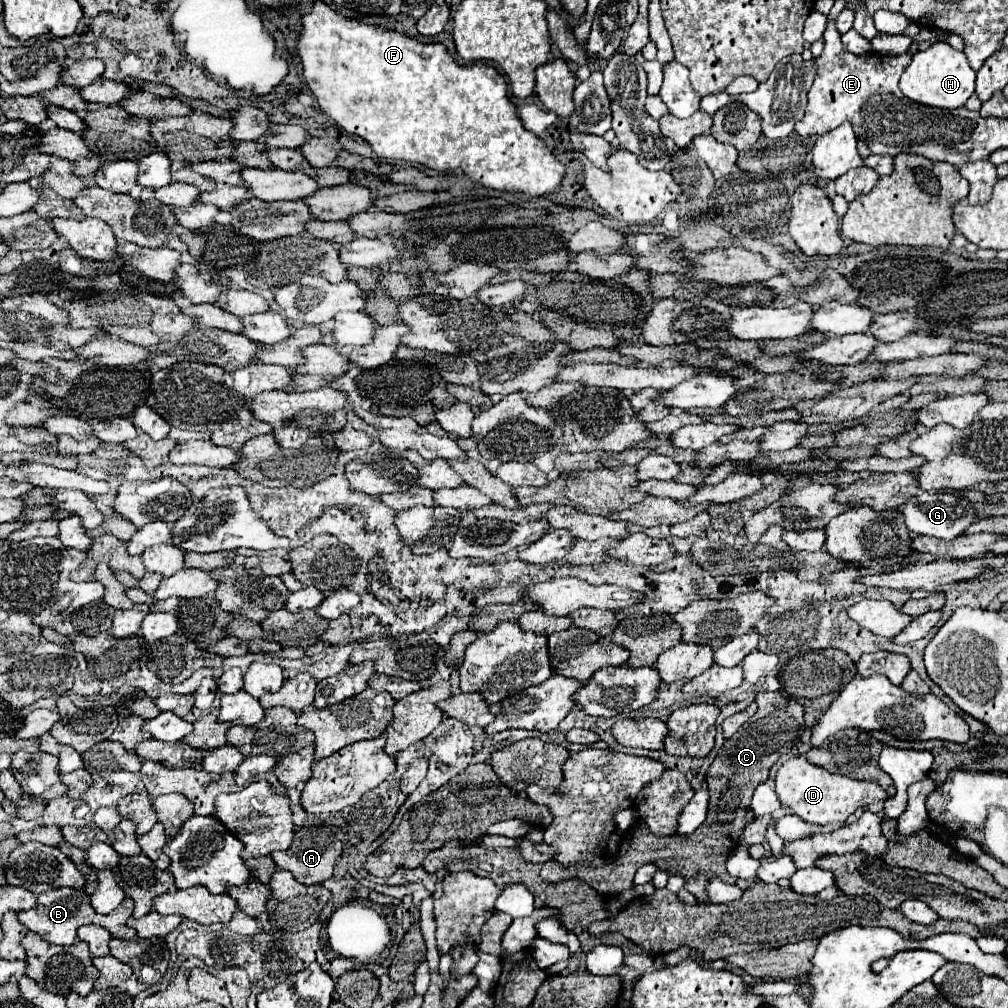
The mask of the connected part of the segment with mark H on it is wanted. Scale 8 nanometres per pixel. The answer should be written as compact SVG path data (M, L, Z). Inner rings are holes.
M936 42L928 50L918 50L914 54L912 64L900 78L900 90L914 102L954 110L964 106L964 102L974 94L974 82L976 72L970 68L966 54L962 50L954 50L948 42Z

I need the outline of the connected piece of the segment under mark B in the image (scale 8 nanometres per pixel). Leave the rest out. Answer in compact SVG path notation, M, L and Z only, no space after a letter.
M58 888L58 890L48 890L46 894L38 896L38 904L32 910L20 912L18 920L32 932L40 934L44 940L50 944L60 944L60 946L72 946L76 940L76 932L84 924L92 924L96 912L90 904L90 896L84 890L74 890L74 888Z

